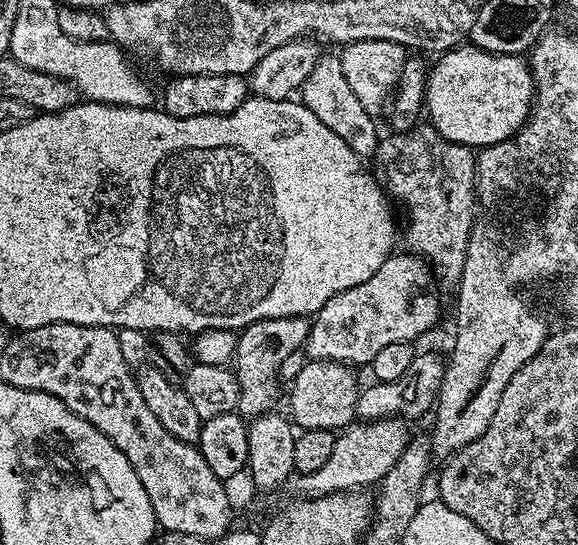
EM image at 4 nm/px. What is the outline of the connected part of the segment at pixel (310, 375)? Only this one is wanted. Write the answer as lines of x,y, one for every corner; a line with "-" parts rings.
309,360
297,374
297,378
289,384
291,390
290,419
294,427
299,430
342,430
356,419
355,407
361,391
361,383
353,374
350,365
333,363
329,360

